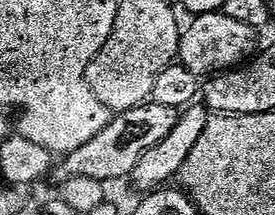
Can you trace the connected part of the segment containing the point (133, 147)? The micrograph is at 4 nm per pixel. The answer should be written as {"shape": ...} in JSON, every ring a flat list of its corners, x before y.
{"shape":[[150,101,141,107,118,112,111,123,93,137,93,141,85,141,81,149,66,152,62,156,63,163,56,162,52,166,49,183,57,189,69,177,93,177,93,181,101,181,105,185,110,184,110,179,126,180,137,161,141,161,143,154,168,136,179,117,180,112,176,108]]}

